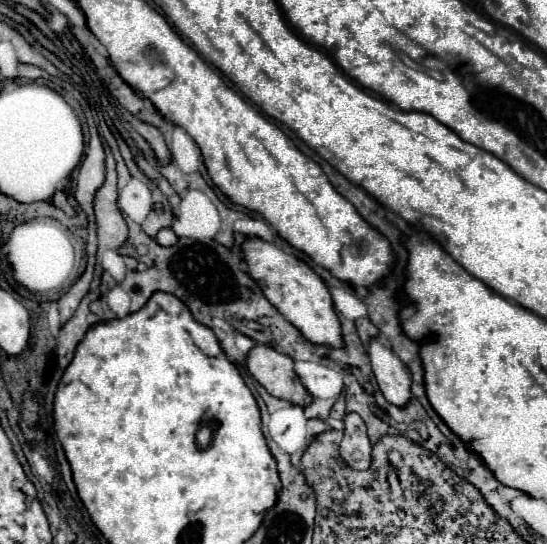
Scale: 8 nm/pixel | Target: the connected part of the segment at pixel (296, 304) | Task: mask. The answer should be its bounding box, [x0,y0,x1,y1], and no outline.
[241,237,343,347]

